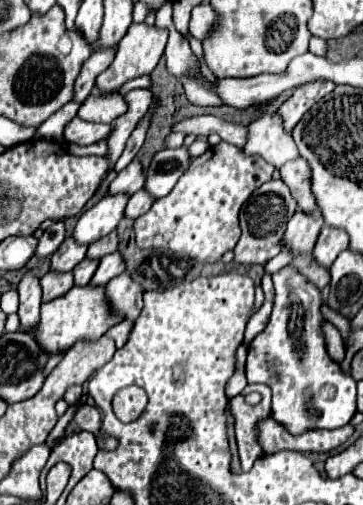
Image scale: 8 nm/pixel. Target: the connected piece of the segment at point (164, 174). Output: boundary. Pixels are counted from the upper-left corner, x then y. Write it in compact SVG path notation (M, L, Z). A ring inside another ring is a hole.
M186 147L158 151L146 169L144 189L156 199L168 195L168 191L172 191L172 187L176 185L178 177L186 171L188 163L190 153Z

